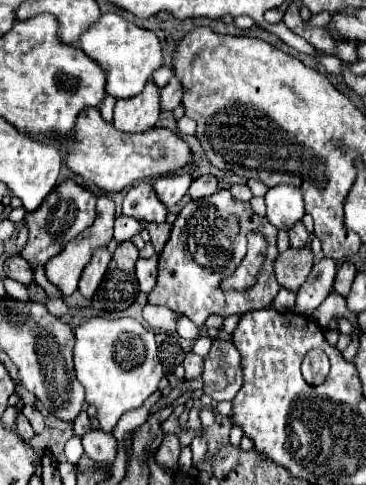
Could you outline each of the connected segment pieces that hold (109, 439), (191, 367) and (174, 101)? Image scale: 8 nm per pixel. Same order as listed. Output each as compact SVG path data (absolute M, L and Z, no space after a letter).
M90 430L82 436L84 452L98 464L112 464L116 458L116 440L104 430Z
M188 352L182 366L186 370L186 378L198 378L202 374L202 370L204 370L204 358L194 354L194 352Z
M172 74L170 82L160 90L160 98L162 98L162 106L166 110L174 110L180 100L182 100L182 82L178 82L178 76Z

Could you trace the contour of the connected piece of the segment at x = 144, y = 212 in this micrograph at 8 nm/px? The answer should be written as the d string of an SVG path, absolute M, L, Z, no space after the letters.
M150 182L134 184L122 202L122 214L144 222L166 222L166 206L154 194Z

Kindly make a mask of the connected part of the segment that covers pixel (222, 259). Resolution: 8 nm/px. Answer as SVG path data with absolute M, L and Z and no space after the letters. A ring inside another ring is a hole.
M220 190L208 198L190 200L178 214L176 224L172 228L170 240L160 254L160 268L158 268L158 284L148 294L148 304L168 306L182 314L186 314L198 328L204 326L210 314L244 314L250 310L268 308L274 296L280 290L280 284L274 276L274 258L278 254L276 248L276 234L278 228L270 226L266 218L252 212L248 202L240 202L230 196L230 190ZM228 216L240 216L238 220L238 236L234 240L226 240L226 224ZM248 232L262 232L268 240L266 258L260 268L258 284L248 290L222 290L220 284L224 278L234 274L238 262L246 254L246 236Z

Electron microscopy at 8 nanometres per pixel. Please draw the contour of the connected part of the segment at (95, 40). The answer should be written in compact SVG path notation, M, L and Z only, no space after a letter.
M114 12L100 14L98 22L82 32L82 38L78 38L74 46L100 64L106 72L106 94L114 98L132 98L140 94L146 80L152 78L152 72L162 66L162 48L156 34L138 28Z

